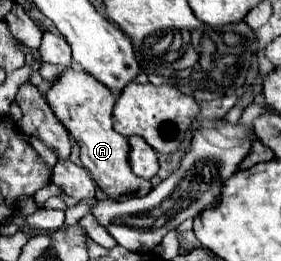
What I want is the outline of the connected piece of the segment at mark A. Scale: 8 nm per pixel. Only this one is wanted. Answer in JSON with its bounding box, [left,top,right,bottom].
[47,69,153,199]

